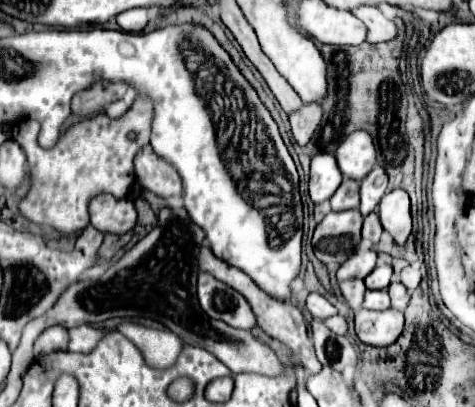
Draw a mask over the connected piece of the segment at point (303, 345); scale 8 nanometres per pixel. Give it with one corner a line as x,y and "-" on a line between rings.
203,247
203,249
201,249
201,253
199,253
199,267
201,267
203,271
209,271
215,279
219,279
219,281
227,283
229,287
233,287
235,291
239,291
239,293
247,299
247,303
251,303
251,309
253,309
255,319
257,319
257,325
259,325
267,335
271,335
273,339
285,343
285,345
291,349
291,353
297,357
297,361
299,361
311,375
315,375
315,373
321,371
321,363
319,363
317,357
315,357
313,343
311,343
311,339
307,337
307,323
305,323
305,319
303,319
303,313
301,313
293,303
289,303
289,301
277,301
277,299
269,297
265,291
261,291
261,289
253,283
253,279
251,279
249,275
245,275
245,273
243,273
241,269
237,269
237,267
231,267
231,265
225,263
225,261
217,259
209,247

